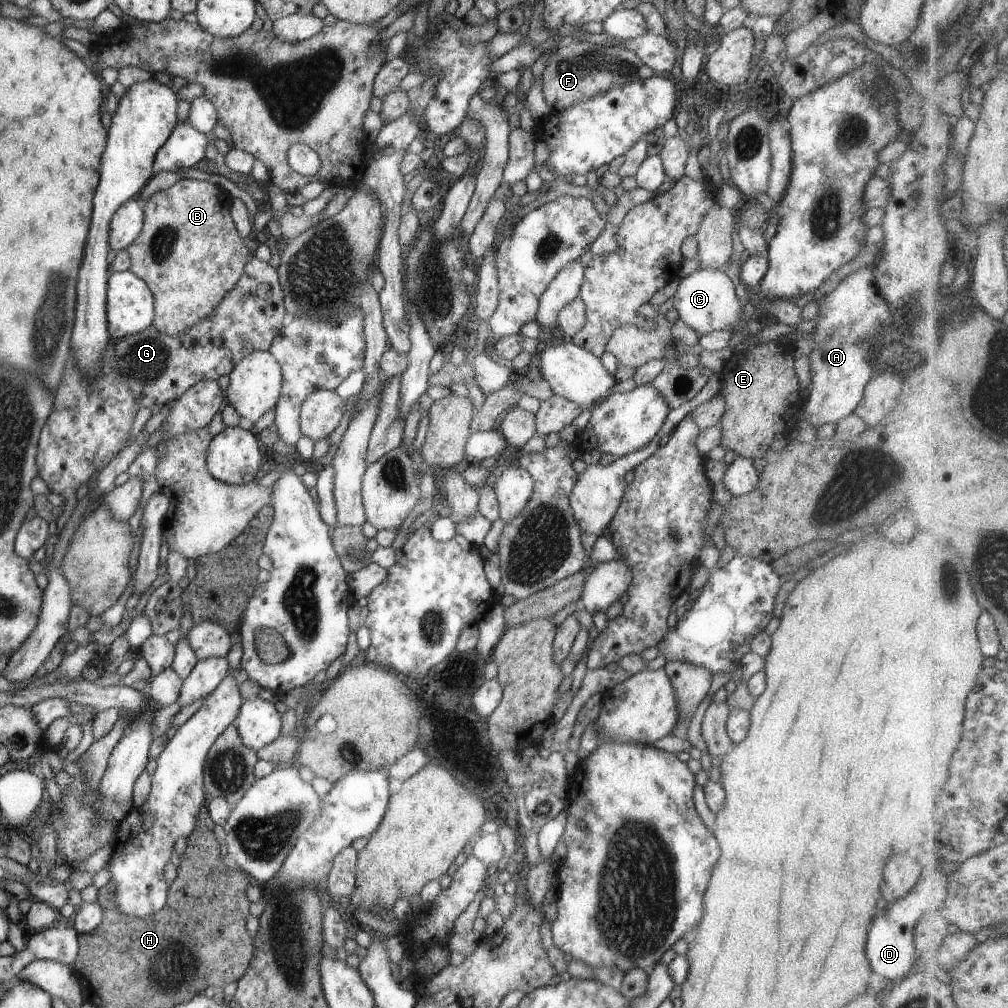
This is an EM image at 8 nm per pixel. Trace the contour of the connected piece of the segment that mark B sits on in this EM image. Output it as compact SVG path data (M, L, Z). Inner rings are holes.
M180 179L164 190L157 190L142 206L141 232L126 246L130 258L128 268L149 287L153 297L152 325L165 334L181 334L199 320L209 316L213 308L243 272L243 266L252 255L253 246L241 240L230 215L232 199L219 185L197 179Z

